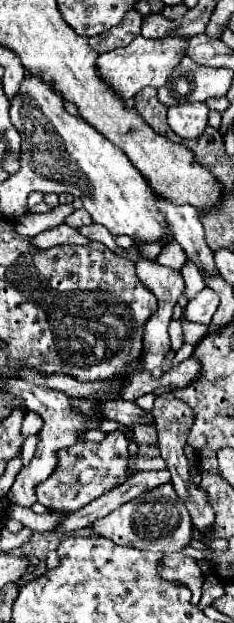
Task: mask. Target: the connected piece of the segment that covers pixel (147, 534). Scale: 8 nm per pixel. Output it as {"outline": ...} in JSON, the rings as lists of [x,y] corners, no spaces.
{"outline":[[[164,483],[150,491],[144,491],[140,497],[120,505],[110,515],[94,521],[92,529],[102,537],[112,539],[116,545],[128,545],[142,551],[162,551],[162,553],[174,553],[188,547],[194,531],[190,513],[184,501],[176,495],[172,483]]]}

